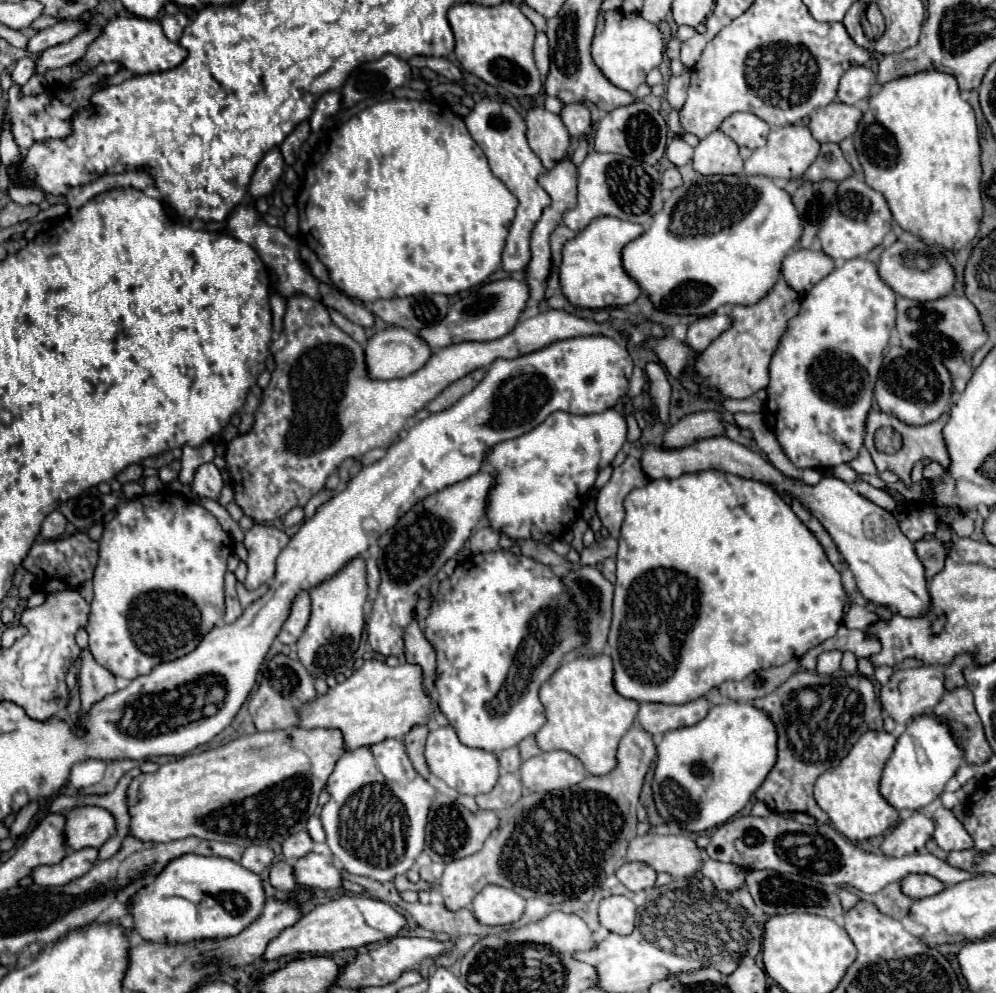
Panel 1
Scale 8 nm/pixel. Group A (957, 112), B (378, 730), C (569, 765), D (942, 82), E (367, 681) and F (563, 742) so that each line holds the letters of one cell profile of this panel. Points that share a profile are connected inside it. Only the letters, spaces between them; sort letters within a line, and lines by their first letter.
A D
B E
C
F

